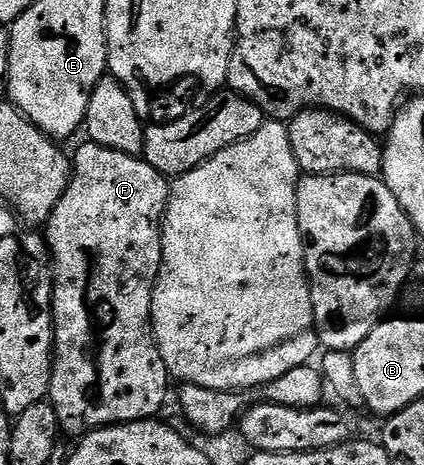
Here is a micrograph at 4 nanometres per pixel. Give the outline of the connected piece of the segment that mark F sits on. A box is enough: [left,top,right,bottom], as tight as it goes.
[43,143,170,439]

